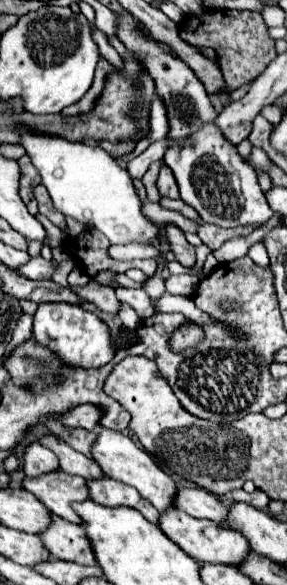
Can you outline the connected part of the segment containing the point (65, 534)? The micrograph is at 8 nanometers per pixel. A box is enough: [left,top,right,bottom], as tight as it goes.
[39,516,97,566]

